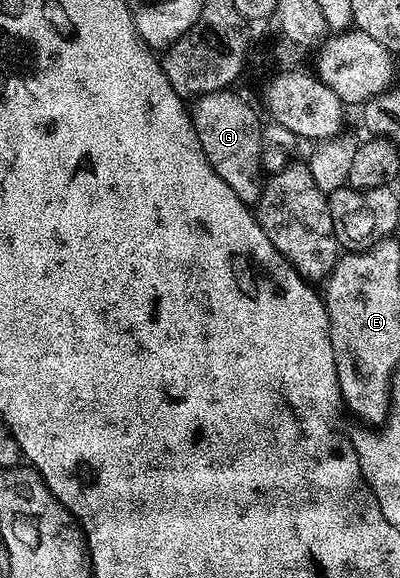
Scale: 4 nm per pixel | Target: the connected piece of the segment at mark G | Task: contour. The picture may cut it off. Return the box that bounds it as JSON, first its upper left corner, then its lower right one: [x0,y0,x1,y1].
[192,89,263,205]

